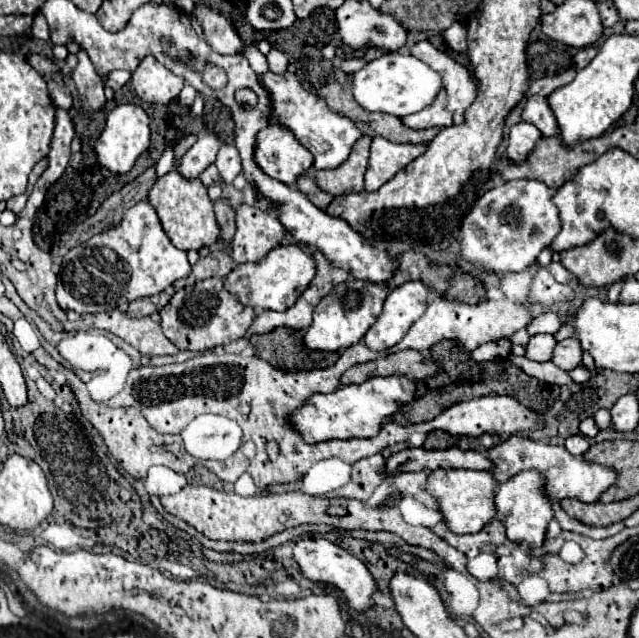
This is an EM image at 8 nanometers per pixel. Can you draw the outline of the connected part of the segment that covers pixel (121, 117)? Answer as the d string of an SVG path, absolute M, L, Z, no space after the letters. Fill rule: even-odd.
M131 103L129 105L117 105L107 115L105 129L95 143L95 157L97 157L99 165L109 169L113 175L127 173L135 165L137 157L147 151L149 137L151 137L151 129L149 129L147 113L139 105L131 105Z

